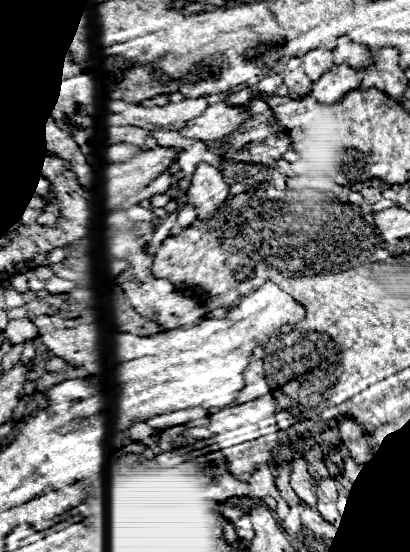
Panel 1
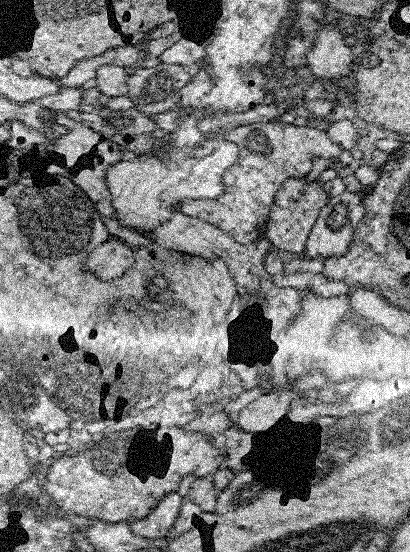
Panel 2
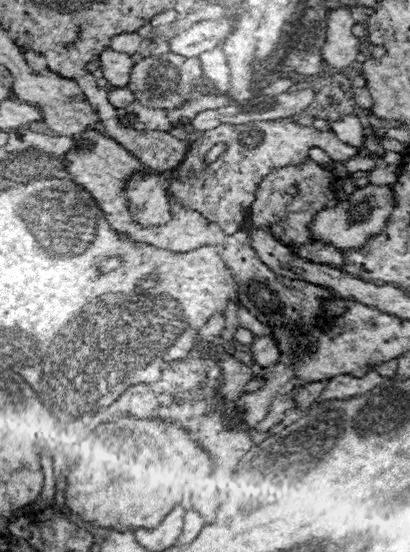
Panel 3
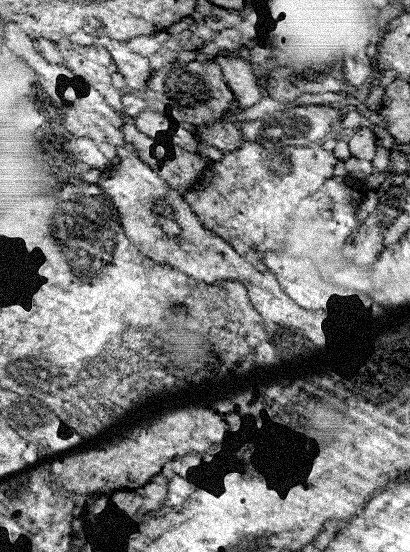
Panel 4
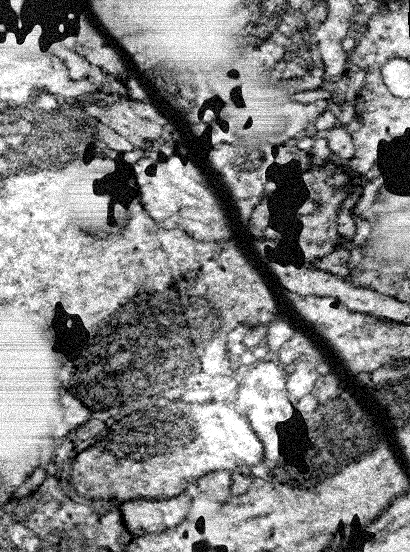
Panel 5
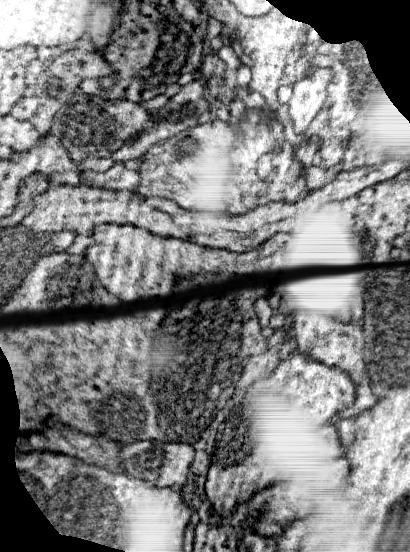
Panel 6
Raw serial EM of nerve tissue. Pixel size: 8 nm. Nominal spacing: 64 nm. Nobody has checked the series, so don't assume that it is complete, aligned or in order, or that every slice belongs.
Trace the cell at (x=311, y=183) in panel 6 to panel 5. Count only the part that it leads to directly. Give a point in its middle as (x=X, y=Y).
(x=338, y=263)

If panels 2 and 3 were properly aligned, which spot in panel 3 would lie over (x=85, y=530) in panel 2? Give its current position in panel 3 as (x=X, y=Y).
(x=99, y=544)

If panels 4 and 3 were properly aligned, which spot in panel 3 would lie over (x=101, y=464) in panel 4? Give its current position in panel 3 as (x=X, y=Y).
(x=124, y=495)

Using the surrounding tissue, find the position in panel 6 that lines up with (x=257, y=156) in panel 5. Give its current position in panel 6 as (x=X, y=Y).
(x=190, y=142)

